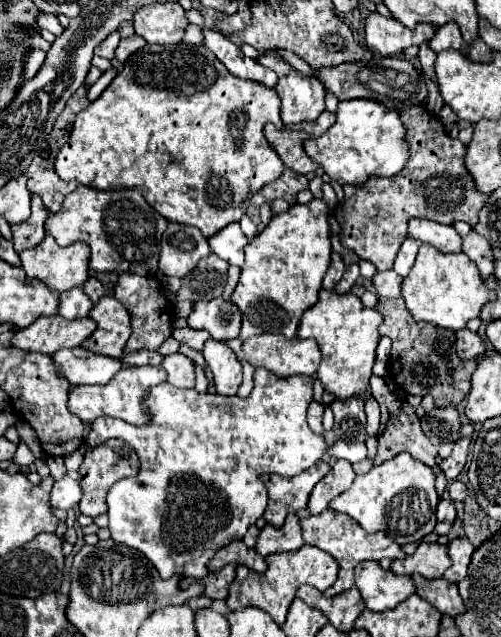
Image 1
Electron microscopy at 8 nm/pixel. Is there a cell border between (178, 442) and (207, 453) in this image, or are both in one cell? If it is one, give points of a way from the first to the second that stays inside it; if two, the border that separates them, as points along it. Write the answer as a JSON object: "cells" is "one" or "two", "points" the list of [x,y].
{"cells":"one","points":[[192,452]]}

